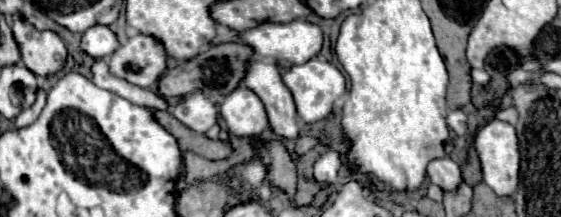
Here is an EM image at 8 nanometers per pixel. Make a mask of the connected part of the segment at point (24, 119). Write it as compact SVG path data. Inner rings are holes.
M40 89L40 91L38 91L38 97L36 97L36 103L34 103L30 109L22 111L22 113L16 117L16 127L28 127L30 123L34 123L34 121L38 119L40 111L44 109L44 105L46 105L46 93Z

